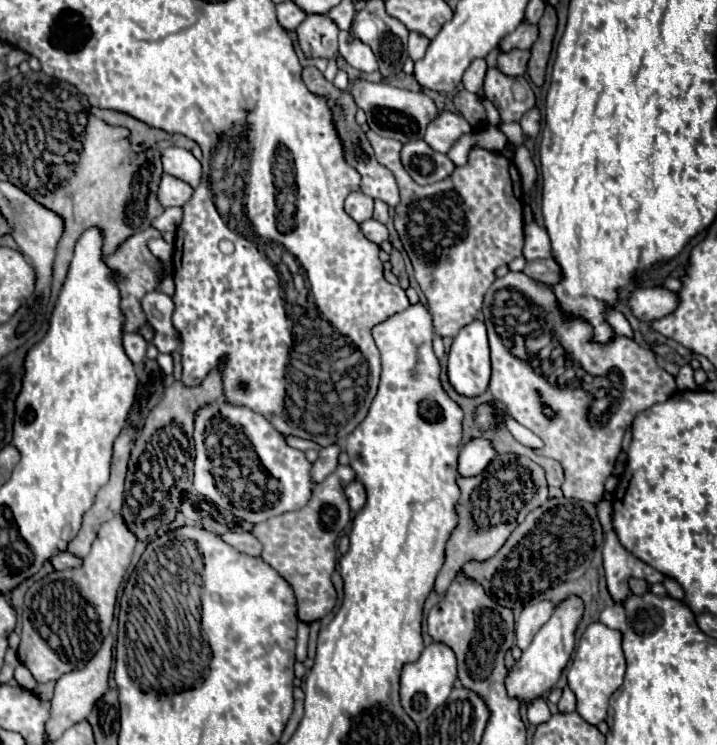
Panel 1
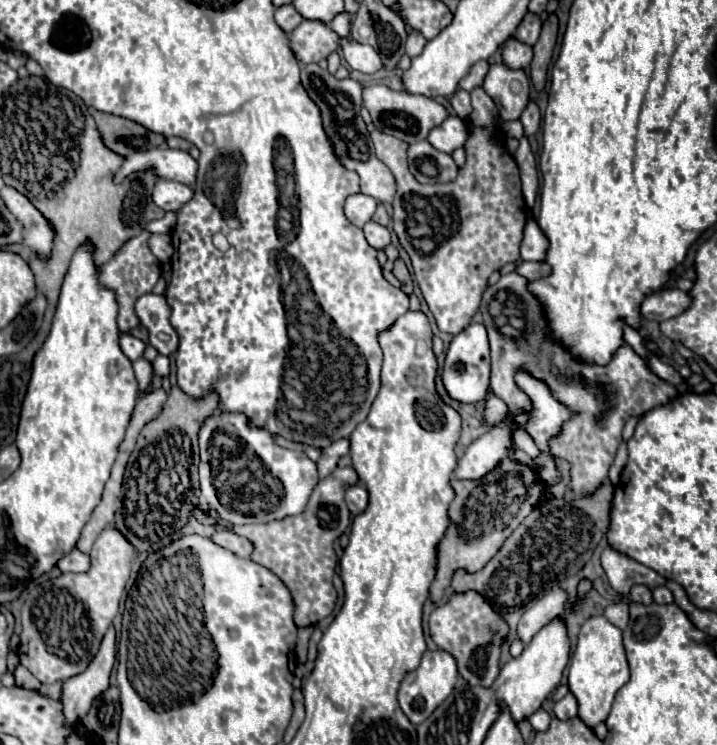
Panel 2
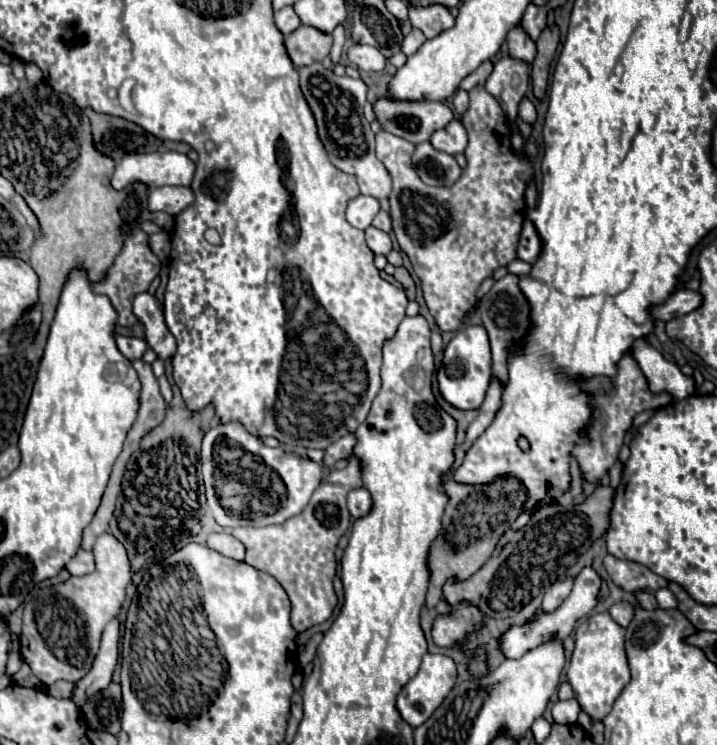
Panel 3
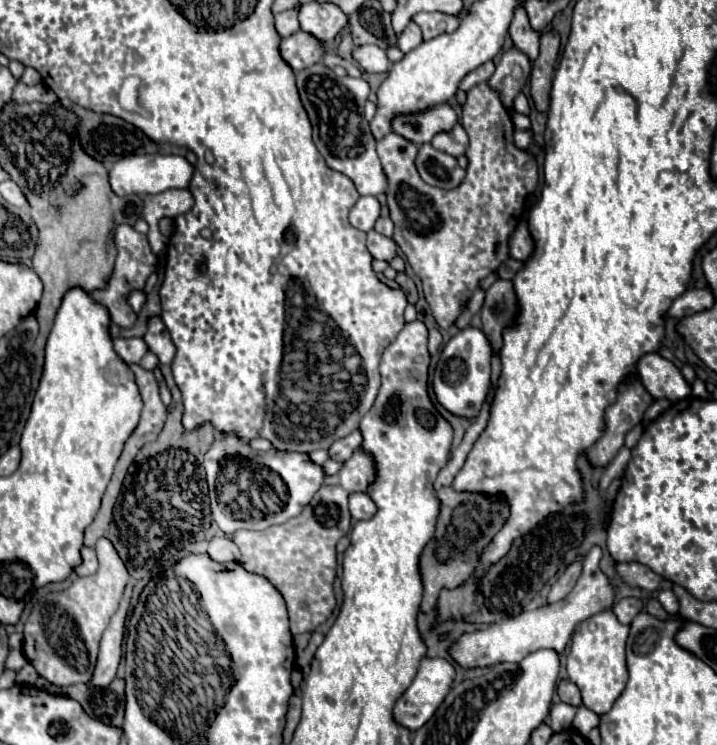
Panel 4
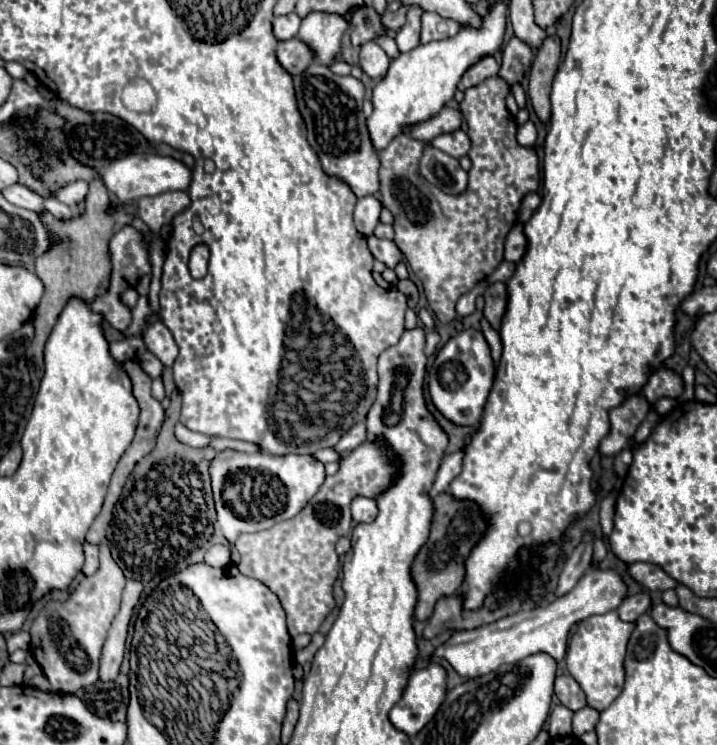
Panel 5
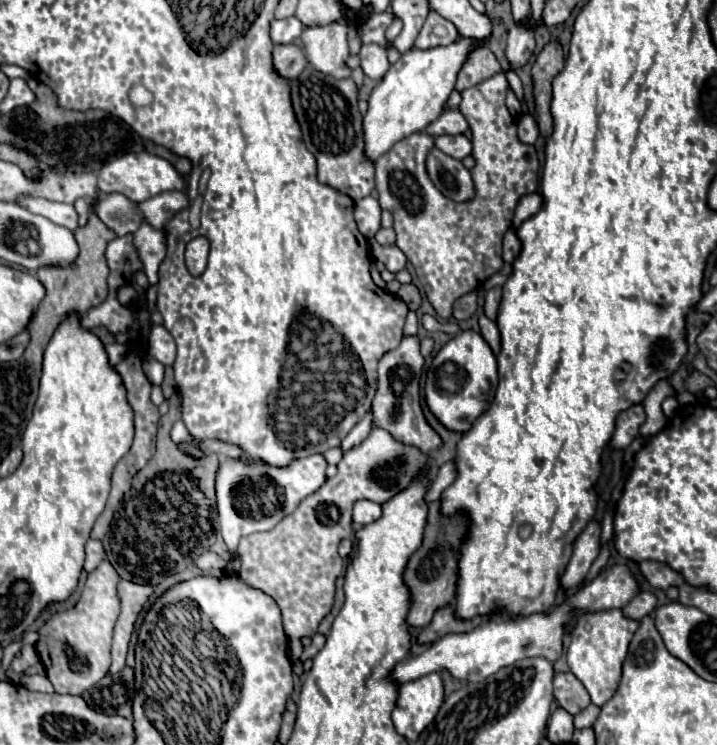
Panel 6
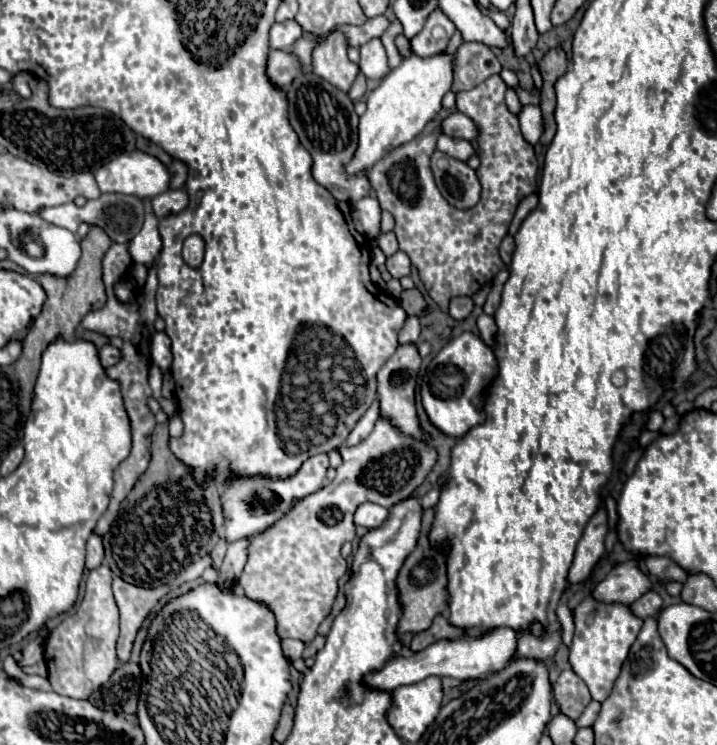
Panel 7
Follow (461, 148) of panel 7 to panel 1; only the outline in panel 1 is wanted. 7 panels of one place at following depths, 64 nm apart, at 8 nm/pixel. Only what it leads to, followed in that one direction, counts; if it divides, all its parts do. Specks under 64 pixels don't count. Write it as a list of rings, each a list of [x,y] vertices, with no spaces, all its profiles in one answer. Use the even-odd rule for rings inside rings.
[[[442,112],[426,130],[424,140],[436,152],[448,152],[454,142],[466,132],[466,120],[454,112]]]

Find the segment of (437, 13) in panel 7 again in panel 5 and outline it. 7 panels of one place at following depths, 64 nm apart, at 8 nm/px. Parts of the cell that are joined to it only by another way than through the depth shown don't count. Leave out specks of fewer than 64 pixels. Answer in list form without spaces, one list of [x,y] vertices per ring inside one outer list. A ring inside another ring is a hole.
[[[424,12],[420,44],[452,38],[458,34],[458,30],[460,30],[460,24],[456,24],[454,20],[446,20],[446,18],[438,16],[436,12]]]

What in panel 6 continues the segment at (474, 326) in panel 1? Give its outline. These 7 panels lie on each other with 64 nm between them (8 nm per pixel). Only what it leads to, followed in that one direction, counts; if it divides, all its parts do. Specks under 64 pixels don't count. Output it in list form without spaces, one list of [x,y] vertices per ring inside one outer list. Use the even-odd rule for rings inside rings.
[[[466,330],[444,344],[434,356],[424,384],[424,400],[440,424],[454,432],[466,432],[474,420],[488,410],[492,392],[496,390],[496,380],[498,364],[494,352],[478,332]]]

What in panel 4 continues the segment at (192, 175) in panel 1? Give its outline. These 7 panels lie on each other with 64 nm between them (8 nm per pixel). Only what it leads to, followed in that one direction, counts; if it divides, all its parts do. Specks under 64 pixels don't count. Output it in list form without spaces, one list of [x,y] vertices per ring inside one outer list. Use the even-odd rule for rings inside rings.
[[[132,154],[122,160],[118,160],[110,172],[110,186],[114,194],[118,196],[128,196],[128,194],[160,194],[170,188],[188,188],[192,180],[192,164],[188,164],[186,158],[182,156],[162,156],[162,154]]]

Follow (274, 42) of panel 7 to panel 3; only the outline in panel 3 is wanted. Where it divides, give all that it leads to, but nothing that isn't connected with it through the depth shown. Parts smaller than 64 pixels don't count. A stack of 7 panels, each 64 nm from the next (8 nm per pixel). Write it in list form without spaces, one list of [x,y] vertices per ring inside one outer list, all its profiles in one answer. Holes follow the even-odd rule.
[[[282,8],[280,12],[274,12],[274,20],[276,20],[276,28],[288,36],[290,32],[294,32],[296,28],[300,28],[300,18],[296,16],[294,8]]]

